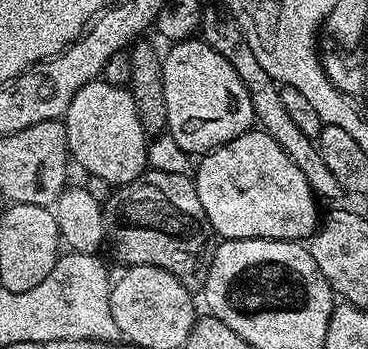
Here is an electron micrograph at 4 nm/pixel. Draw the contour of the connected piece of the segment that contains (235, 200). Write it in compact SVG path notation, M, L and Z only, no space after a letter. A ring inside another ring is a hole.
M252 130L233 138L228 144L214 148L202 157L199 169L193 172L197 198L205 206L212 233L223 240L293 240L306 241L315 235L321 223L321 211L315 205L317 195L295 162L262 130Z

